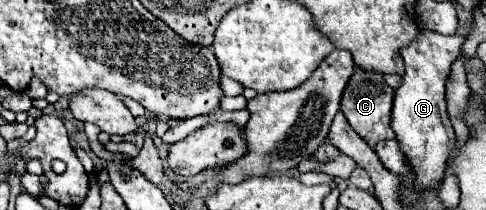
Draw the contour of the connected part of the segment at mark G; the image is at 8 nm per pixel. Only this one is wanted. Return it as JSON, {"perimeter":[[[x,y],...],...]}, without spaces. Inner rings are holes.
{"perimeter":[[[420,29],[410,45],[400,49],[406,71],[402,75],[400,87],[394,91],[392,129],[404,155],[408,155],[408,163],[412,163],[414,167],[416,189],[428,189],[442,181],[448,155],[454,149],[456,137],[446,115],[444,85],[450,73],[450,65],[456,55],[460,55],[460,45],[463,45],[468,36],[458,33],[444,36],[428,29]]]}

